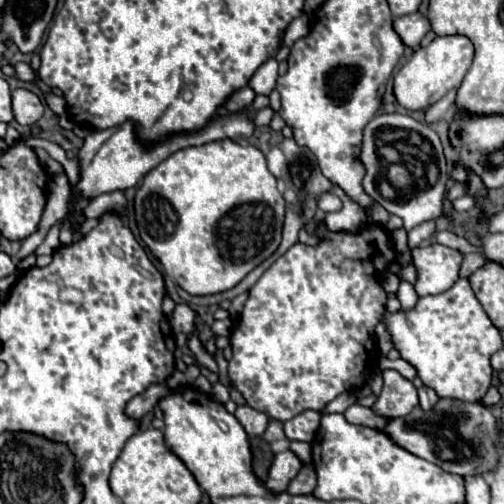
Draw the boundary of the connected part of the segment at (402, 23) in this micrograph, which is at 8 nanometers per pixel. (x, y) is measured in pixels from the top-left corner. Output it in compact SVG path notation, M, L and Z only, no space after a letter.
M410 13L394 19L394 31L402 37L404 45L418 47L420 39L430 31L430 25L426 25L426 15L422 13Z

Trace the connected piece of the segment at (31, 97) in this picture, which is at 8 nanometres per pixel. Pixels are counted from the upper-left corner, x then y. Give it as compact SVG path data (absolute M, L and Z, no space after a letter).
M14 89L12 91L12 111L14 111L14 119L20 125L34 125L44 113L44 105L36 93L28 89Z

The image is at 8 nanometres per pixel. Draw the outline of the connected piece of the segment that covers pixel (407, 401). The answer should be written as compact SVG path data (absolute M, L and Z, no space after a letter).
M384 371L384 387L374 403L374 411L384 417L404 417L418 405L416 387L396 371Z

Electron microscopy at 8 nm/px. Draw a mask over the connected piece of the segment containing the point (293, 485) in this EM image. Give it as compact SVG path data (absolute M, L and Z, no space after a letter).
M306 465L304 469L300 469L300 473L290 481L290 485L288 485L288 493L292 493L292 495L308 495L308 493L312 493L314 491L314 487L316 487L316 473L314 473L314 469L310 467L310 465Z

